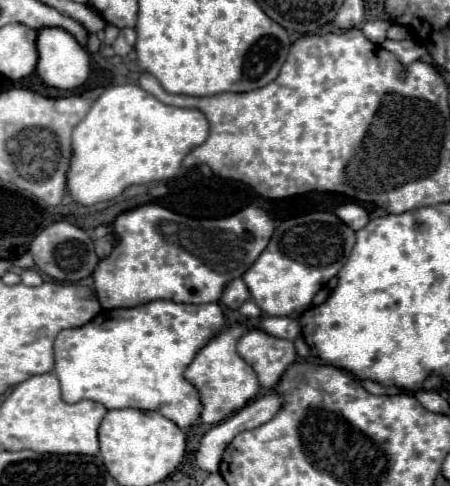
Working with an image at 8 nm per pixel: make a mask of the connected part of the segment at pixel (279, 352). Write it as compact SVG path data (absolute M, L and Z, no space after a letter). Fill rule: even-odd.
M260 329L246 333L238 341L238 353L256 371L258 383L264 389L272 389L284 369L296 359L292 341L272 337Z

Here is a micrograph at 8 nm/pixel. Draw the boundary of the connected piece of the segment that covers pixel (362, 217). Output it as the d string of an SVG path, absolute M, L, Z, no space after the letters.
M356 203L340 205L340 207L336 209L336 215L338 215L342 221L346 221L346 225L350 225L350 229L354 229L354 231L362 229L362 225L368 223L368 213L366 213L360 205L356 205Z

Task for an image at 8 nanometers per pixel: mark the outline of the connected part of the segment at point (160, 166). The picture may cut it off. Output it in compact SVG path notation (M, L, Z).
M138 85L108 87L96 99L86 119L74 127L72 133L74 157L68 173L68 191L76 203L94 205L118 197L130 185L172 179L178 173L184 155L196 145L202 145L206 137L208 137L208 119L204 117L202 111L164 105Z

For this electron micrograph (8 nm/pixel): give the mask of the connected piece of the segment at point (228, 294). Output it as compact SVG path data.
M232 279L220 297L220 303L224 303L228 309L240 309L244 301L250 299L250 291L246 289L246 283L242 279Z

